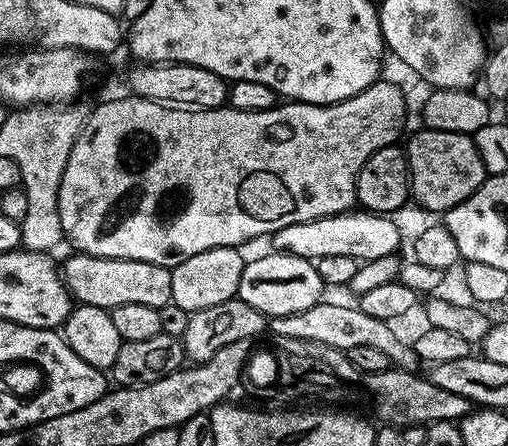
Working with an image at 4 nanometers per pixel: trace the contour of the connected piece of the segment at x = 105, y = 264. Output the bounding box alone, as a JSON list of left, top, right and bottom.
[60,253,172,310]

